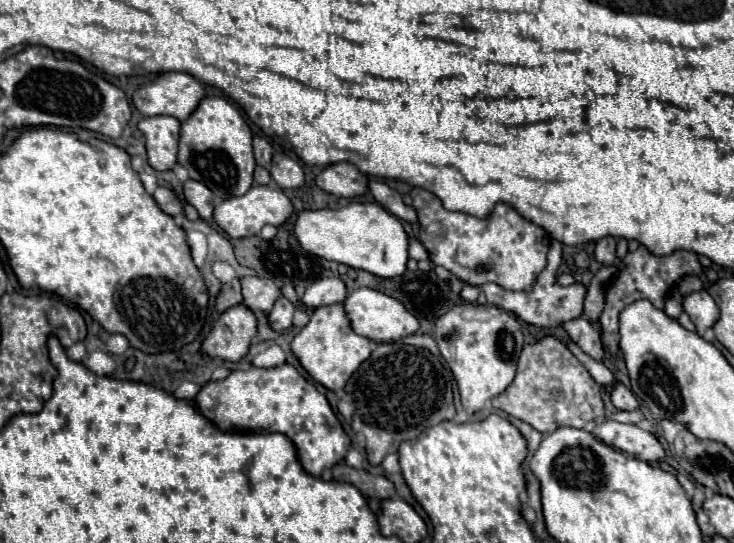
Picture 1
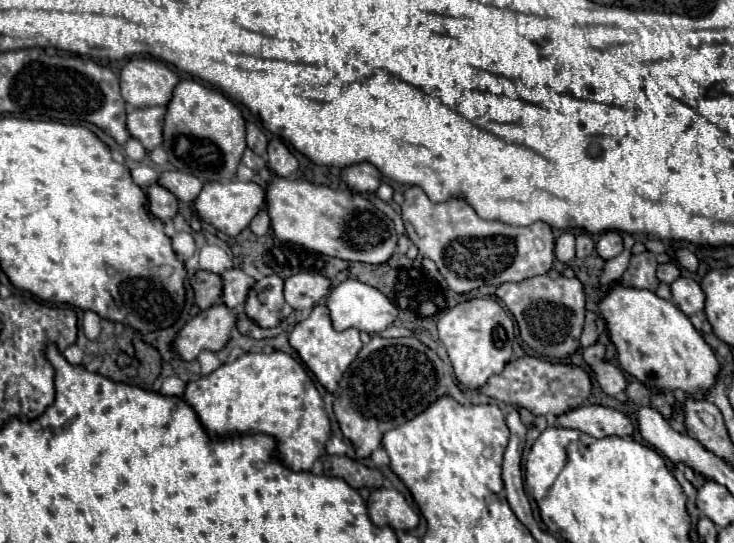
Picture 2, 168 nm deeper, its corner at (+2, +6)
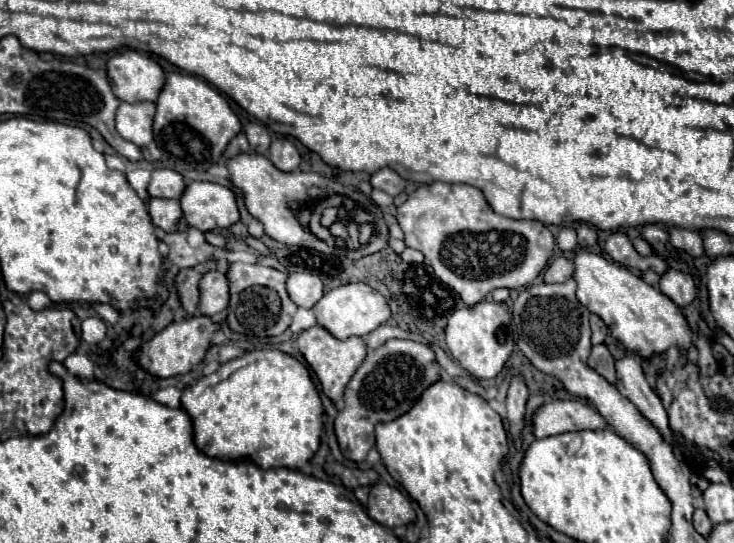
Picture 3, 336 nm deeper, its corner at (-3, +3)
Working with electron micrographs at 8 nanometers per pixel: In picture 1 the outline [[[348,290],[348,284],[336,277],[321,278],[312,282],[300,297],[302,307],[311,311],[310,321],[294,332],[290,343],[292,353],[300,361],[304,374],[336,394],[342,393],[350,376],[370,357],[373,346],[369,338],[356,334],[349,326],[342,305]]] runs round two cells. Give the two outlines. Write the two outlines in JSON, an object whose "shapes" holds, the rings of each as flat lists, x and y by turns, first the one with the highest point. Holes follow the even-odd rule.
{"shapes":[[[321,278,306,288,304,295,300,297,301,305,311,311,331,304,343,304,348,290,348,284,340,278]],[[341,303,315,308,311,310,309,319,306,326,294,332,290,343,292,353,300,361,308,378,315,383,319,382,325,389,340,394,350,376,370,357,372,341,352,330]]]}

